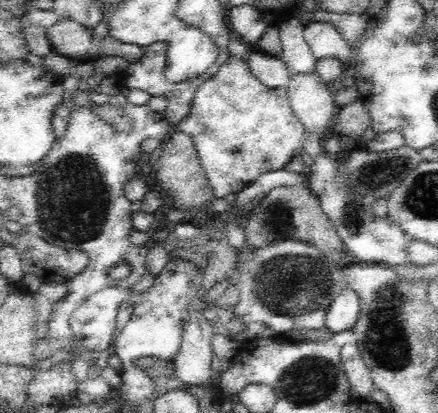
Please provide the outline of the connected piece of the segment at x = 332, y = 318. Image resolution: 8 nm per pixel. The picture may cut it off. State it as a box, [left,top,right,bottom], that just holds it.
[324,286,359,334]

